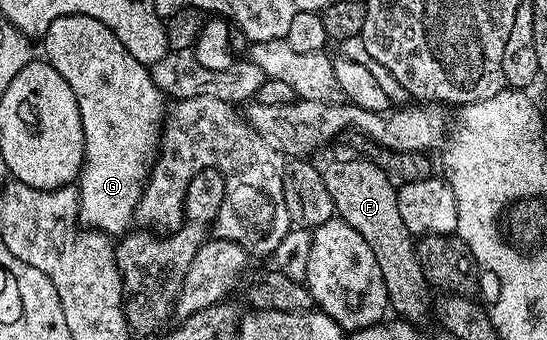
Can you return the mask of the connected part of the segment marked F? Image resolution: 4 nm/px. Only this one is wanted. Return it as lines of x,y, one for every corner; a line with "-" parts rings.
327,149
320,150
314,156
313,162
316,169
321,173
325,181
325,189
329,189
329,197
333,197
335,214
338,218
345,220
373,249
373,257
377,257
377,265
381,265
381,277
385,277
385,289
387,290
387,302
392,312
396,311
396,316
402,317
407,321
419,321
423,314
428,314
429,308
433,303
433,295
429,290
418,261
416,251
416,240
405,229
405,221
401,221
401,209
397,209
397,197
399,192
394,183
387,180
387,175
375,164
372,158
358,157
359,159
334,159
327,152

